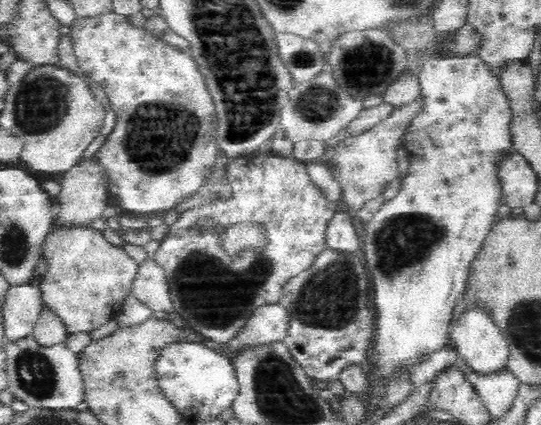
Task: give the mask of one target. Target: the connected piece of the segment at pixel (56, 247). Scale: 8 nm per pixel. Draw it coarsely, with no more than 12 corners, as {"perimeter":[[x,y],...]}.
{"perimeter":[[88,226],[46,234],[37,285],[69,336],[116,318],[138,262]]}

